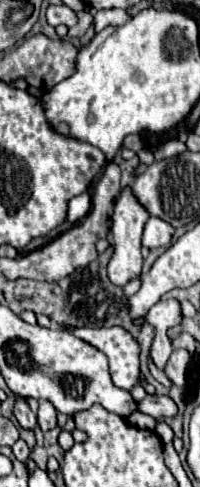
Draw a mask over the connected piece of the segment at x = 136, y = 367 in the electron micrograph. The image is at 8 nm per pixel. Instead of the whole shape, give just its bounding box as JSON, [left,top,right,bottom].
[68,327,146,389]

